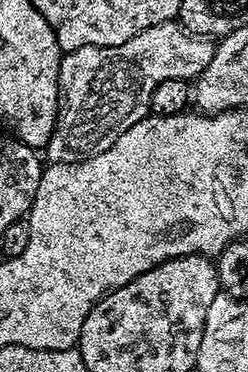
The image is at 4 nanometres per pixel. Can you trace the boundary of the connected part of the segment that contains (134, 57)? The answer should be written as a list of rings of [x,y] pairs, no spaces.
[[[176,20],[164,21],[155,27],[147,27],[135,39],[119,43],[115,47],[88,45],[79,51],[64,54],[57,72],[57,118],[51,139],[45,144],[44,156],[52,164],[75,163],[91,159],[111,147],[127,127],[135,127],[144,117],[150,116],[151,91],[163,83],[163,79],[195,79],[211,63],[215,45],[212,40],[195,37],[181,28]]]

